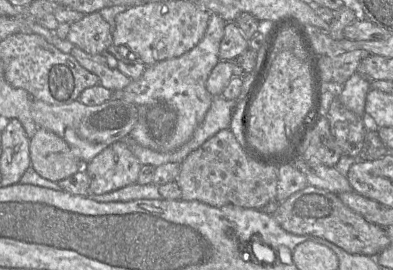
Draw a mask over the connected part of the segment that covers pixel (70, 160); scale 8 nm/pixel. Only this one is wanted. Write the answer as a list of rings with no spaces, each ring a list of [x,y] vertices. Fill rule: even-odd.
[[[37,128],[29,139],[29,154],[31,167],[52,182],[72,176],[83,167],[65,140],[43,128]]]

